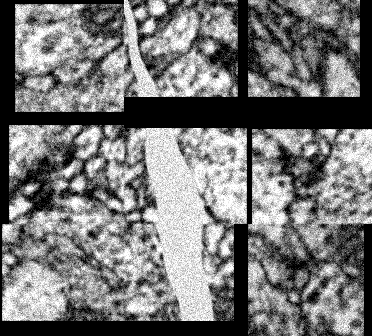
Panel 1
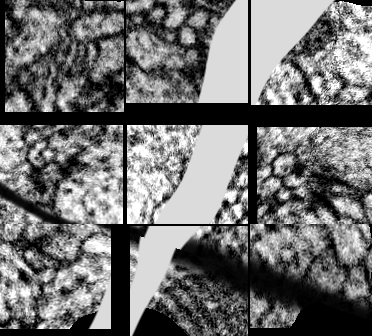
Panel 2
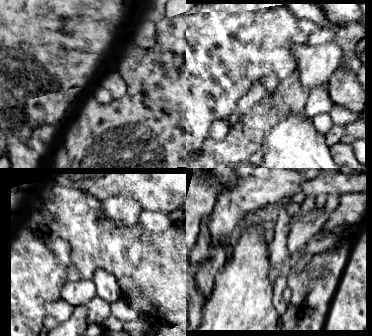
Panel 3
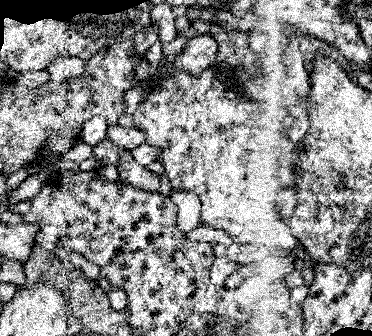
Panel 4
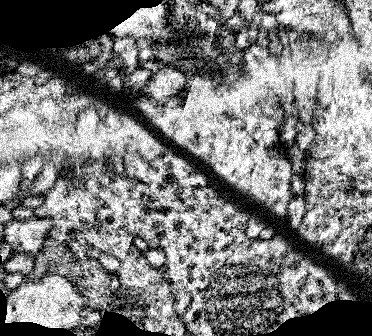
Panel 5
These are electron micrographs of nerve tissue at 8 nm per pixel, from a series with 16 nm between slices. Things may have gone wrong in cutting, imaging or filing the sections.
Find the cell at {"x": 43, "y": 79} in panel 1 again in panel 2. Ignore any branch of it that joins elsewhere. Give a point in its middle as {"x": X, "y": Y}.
{"x": 354, "y": 95}

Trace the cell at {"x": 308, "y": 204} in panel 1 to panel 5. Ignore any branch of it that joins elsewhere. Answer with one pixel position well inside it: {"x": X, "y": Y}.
{"x": 296, "y": 211}

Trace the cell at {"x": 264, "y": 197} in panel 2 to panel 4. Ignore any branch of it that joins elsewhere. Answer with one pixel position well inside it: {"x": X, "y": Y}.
{"x": 107, "y": 153}

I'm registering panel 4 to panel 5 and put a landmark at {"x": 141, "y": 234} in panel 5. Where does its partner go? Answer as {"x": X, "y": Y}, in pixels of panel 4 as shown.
{"x": 107, "y": 277}

